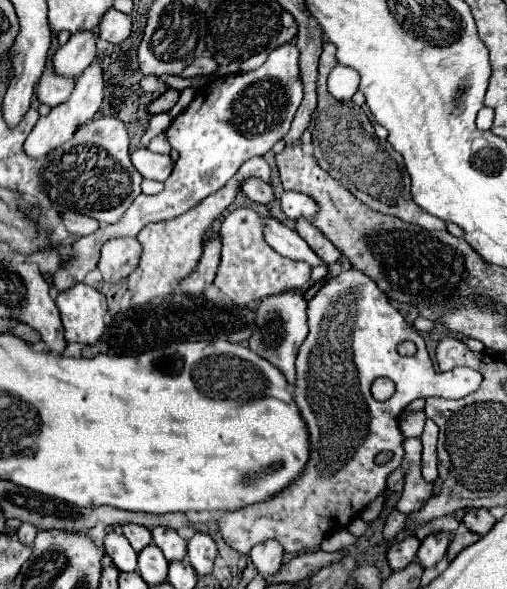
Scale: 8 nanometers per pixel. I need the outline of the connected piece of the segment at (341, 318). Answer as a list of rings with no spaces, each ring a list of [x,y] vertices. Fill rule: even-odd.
[[[357,269],[343,271],[341,275],[329,279],[319,293],[309,301],[307,307],[309,335],[303,341],[297,355],[297,385],[295,385],[295,403],[309,431],[309,461],[303,473],[277,495],[257,503],[243,507],[239,511],[225,513],[219,521],[219,531],[229,547],[239,553],[249,553],[251,547],[259,541],[277,539],[287,553],[305,553],[319,549],[319,543],[337,529],[343,529],[351,517],[359,515],[367,503],[371,503],[383,489],[385,479],[391,471],[399,467],[403,457],[403,437],[399,431],[399,415],[411,405],[415,399],[427,397],[445,397],[445,399],[461,399],[481,385],[481,373],[457,367],[453,371],[435,373],[429,353],[425,349],[423,337],[403,319],[403,315],[389,303],[387,295],[379,291],[373,279],[367,279]],[[401,341],[413,341],[417,345],[417,353],[413,357],[401,357],[397,353],[397,345]],[[377,377],[387,377],[395,383],[395,395],[383,403],[377,403],[371,397],[371,383]],[[381,451],[391,451],[393,457],[385,465],[375,463],[375,455]]]

